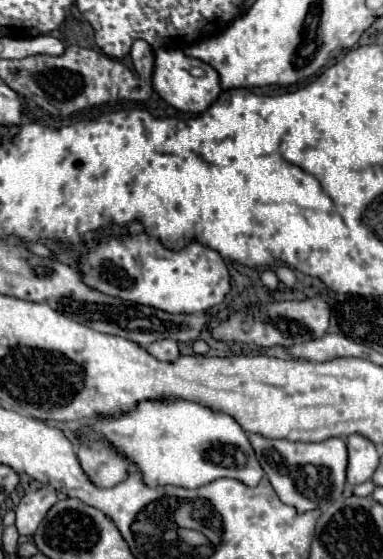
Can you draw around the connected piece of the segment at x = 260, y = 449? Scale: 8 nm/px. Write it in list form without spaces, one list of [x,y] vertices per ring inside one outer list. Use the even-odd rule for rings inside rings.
[[[253,433],[249,441],[277,497],[285,505],[295,507],[297,513],[307,513],[317,507],[323,509],[343,495],[347,481],[347,447],[343,439],[333,437],[321,443],[293,443],[287,439],[265,439]]]

